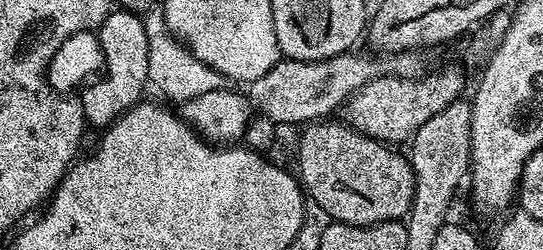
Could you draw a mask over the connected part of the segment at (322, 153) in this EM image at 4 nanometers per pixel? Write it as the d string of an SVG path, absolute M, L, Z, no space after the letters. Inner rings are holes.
M314 121L301 128L302 136L298 139L297 178L307 196L318 202L318 207L335 223L347 223L357 227L371 227L377 223L405 220L410 213L414 200L414 171L410 168L409 158L401 150L391 149L387 144L361 135L345 122Z

